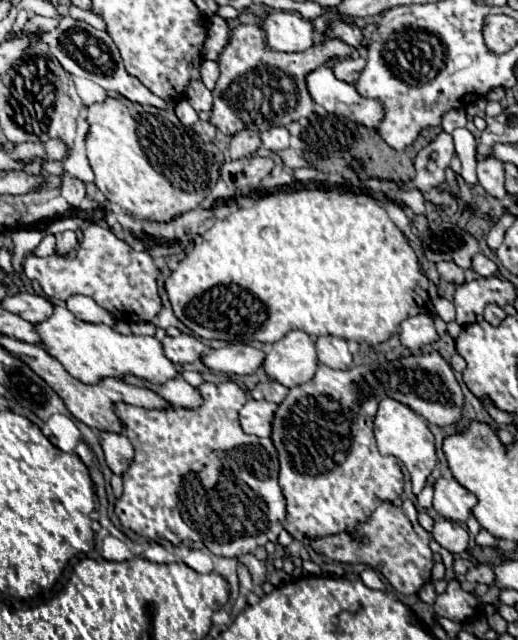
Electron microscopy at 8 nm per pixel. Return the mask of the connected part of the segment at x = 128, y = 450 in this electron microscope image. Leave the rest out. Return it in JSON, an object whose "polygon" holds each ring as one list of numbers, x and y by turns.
{"polygon":[[100,432,104,460,114,474,124,474,134,458,134,448,124,432]]}

